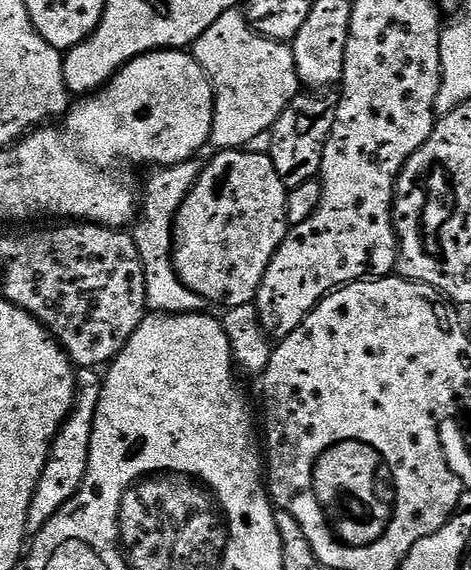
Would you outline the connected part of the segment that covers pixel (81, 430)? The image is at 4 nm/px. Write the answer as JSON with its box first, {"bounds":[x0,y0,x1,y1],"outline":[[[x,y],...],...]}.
{"bounds":[27,368,102,533],"outline":[[[94,368],[78,370],[75,404],[54,439],[51,456],[47,458],[37,489],[34,490],[33,501],[30,503],[27,518],[30,532],[34,533],[43,528],[45,522],[56,515],[57,509],[79,491],[79,487],[84,481],[85,469],[88,468],[89,445],[92,443],[93,417],[96,416],[101,387],[102,376]]]}

